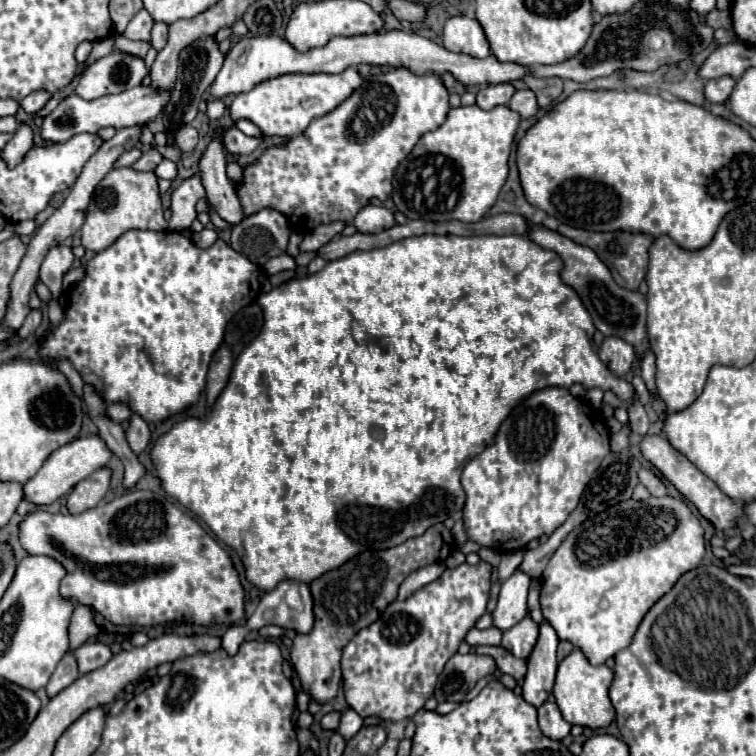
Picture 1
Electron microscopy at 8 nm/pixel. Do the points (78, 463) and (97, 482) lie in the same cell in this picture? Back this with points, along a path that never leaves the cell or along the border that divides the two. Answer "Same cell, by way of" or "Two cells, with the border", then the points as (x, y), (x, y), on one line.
Two cells, with the border (64, 499), (75, 487), (75, 484), (93, 474), (95, 470), (108, 465)

